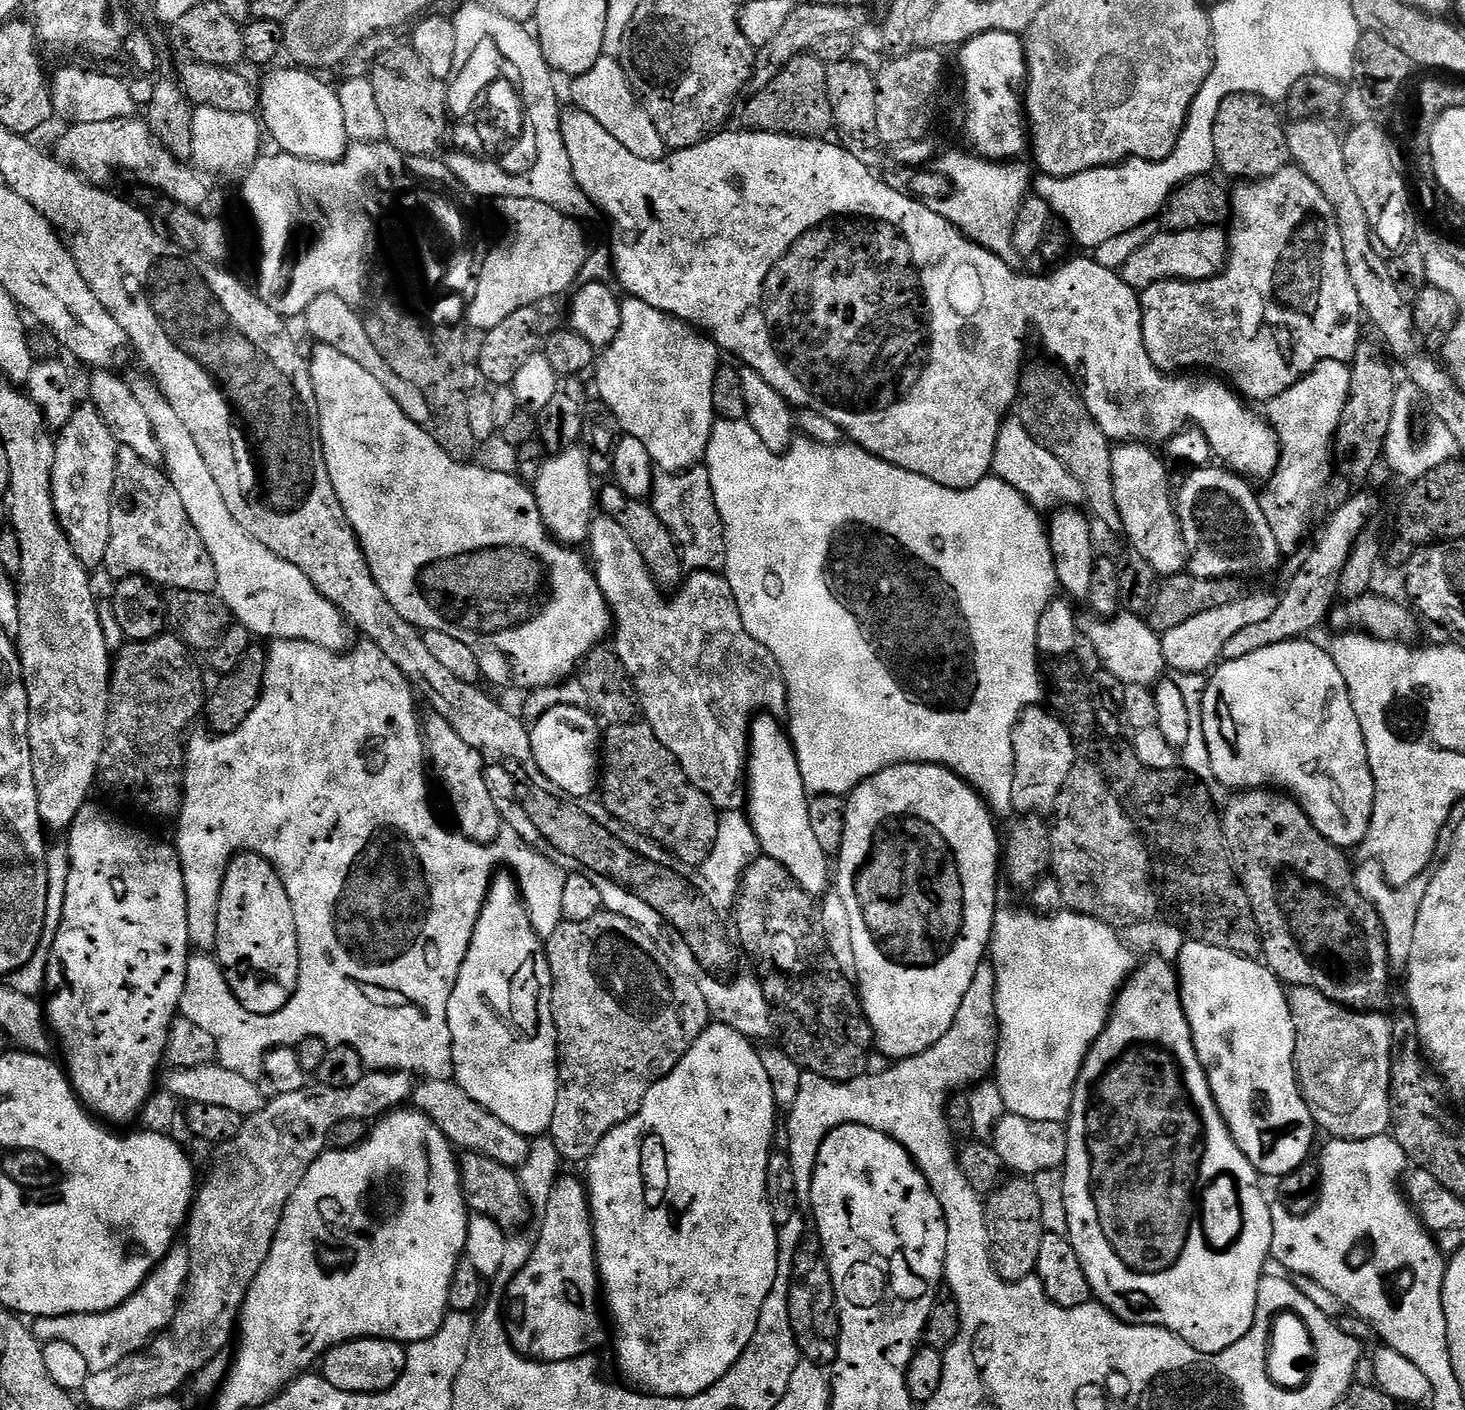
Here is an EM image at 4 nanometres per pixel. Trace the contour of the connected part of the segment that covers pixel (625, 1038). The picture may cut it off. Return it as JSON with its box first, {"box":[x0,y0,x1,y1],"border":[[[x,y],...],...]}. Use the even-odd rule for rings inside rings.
{"box":[546,910,710,1162],"border":[[[601,910],[586,922],[564,920],[546,939],[546,951],[552,971],[552,1017],[560,1061],[558,1102],[550,1139],[561,1161],[586,1162],[598,1142],[638,1114],[648,1091],[678,1066],[686,1050],[708,1027],[710,1013],[696,983],[683,976],[636,924],[613,912]]]}

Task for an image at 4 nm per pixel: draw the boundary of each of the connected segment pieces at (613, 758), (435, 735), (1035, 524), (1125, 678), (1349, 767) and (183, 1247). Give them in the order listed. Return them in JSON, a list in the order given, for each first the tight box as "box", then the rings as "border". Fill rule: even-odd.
[{"box":[598,723,721,866],"border":[[[648,723],[609,724],[603,729],[602,775],[598,780],[598,796],[615,820],[622,821],[626,827],[633,828],[641,836],[659,844],[669,854],[677,856],[683,864],[703,866],[706,858],[710,858],[718,838],[721,813],[712,805],[710,798],[698,790],[698,786],[688,781],[674,754],[670,754],[670,750],[658,742],[658,734],[654,734]]]},{"box":[422,711,502,844],"border":[[[429,711],[422,720],[424,734],[424,755],[427,763],[436,771],[448,800],[452,803],[452,812],[456,815],[455,827],[459,835],[478,844],[492,843],[498,837],[502,821],[498,806],[494,806],[494,798],[490,798],[490,786],[484,777],[484,763],[482,758],[462,742],[458,732],[454,730],[446,718],[437,712]]]},{"box":[706,419,1058,817],"border":[[[717,419],[708,443],[706,467],[724,527],[726,562],[722,569],[738,602],[748,633],[778,662],[788,691],[786,728],[800,759],[804,788],[812,796],[847,797],[866,778],[895,764],[942,764],[975,790],[997,817],[1012,812],[1014,746],[1012,731],[1025,708],[1039,705],[1042,692],[1032,688],[1032,667],[1038,661],[1036,639],[1042,610],[1057,599],[1058,585],[1048,545],[1045,521],[1031,502],[1004,480],[989,478],[973,488],[947,488],[918,474],[910,474],[851,442],[816,444],[796,438],[783,454],[769,450],[754,434],[747,419]]]},{"box":[1082,611,1165,686],"border":[[[1121,611],[1111,618],[1088,618],[1088,621],[1083,621],[1082,632],[1086,640],[1088,636],[1093,650],[1100,652],[1103,671],[1112,675],[1121,685],[1155,686],[1165,675],[1162,642],[1147,619]]]},{"box":[1203,638,1374,850],"border":[[[1301,638],[1287,640],[1278,646],[1270,646],[1266,650],[1256,650],[1245,658],[1223,661],[1207,679],[1203,694],[1203,734],[1206,738],[1208,757],[1211,760],[1211,769],[1214,770],[1215,781],[1231,790],[1262,790],[1271,788],[1283,790],[1291,796],[1302,811],[1310,818],[1310,822],[1336,848],[1351,850],[1359,849],[1364,843],[1374,804],[1374,778],[1370,770],[1370,762],[1366,754],[1366,742],[1362,734],[1362,726],[1358,722],[1358,714],[1354,714],[1354,706],[1350,702],[1350,694],[1346,682],[1342,678],[1342,670],[1334,666],[1331,651],[1311,644],[1311,639]]]},{"box":[31,1242,190,1373],"border":[[[184,1242],[173,1243],[164,1260],[144,1280],[142,1287],[126,1302],[122,1302],[109,1312],[95,1312],[94,1314],[74,1314],[73,1316],[41,1316],[31,1325],[32,1335],[44,1344],[57,1340],[66,1342],[86,1358],[89,1373],[110,1370],[122,1362],[122,1358],[133,1356],[135,1352],[143,1352],[161,1332],[165,1332],[172,1324],[176,1308],[184,1298],[184,1287],[190,1278],[190,1254],[188,1245]]]}]

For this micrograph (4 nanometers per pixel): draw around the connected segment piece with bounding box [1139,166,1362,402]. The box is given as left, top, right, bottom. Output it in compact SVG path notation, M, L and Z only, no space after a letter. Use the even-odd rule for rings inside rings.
M1285 166L1285 168L1278 170L1272 176L1264 177L1263 180L1240 182L1237 183L1235 187L1236 189L1231 189L1230 192L1230 225L1232 224L1232 229L1229 227L1226 232L1228 237L1228 259L1224 265L1223 272L1218 276L1212 276L1209 280L1163 280L1154 286L1143 289L1143 291L1139 293L1142 338L1144 339L1144 345L1146 346L1146 355L1150 358L1150 362L1154 362L1154 366L1158 371L1165 374L1180 374L1185 370L1211 370L1213 373L1223 377L1223 379L1227 381L1227 383L1231 385L1231 387L1235 389L1245 401L1253 402L1252 400L1261 400L1261 402L1267 402L1274 398L1278 398L1278 394L1290 390L1290 386L1297 384L1302 377L1306 374L1310 374L1310 370L1314 370L1314 366L1318 366L1322 362L1326 362L1327 360L1342 362L1343 364L1351 362L1355 358L1355 352L1358 350L1362 341L1362 335L1360 335L1360 320L1362 324L1362 313L1360 311L1360 303L1358 302L1358 292L1354 290L1354 282L1350 282L1350 274L1348 273L1347 262L1344 261L1343 251L1334 250L1334 246L1324 236L1321 217L1316 217L1316 211L1318 211L1320 207L1325 207L1324 194L1320 192L1315 182L1312 181L1301 168L1297 166Z

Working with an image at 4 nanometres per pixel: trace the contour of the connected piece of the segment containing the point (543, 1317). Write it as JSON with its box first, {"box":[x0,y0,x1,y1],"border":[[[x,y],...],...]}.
{"box":[503,1175,604,1364],"border":[[[561,1175],[552,1187],[552,1197],[542,1209],[542,1216],[544,1225],[538,1228],[534,1254],[510,1282],[506,1293],[508,1301],[503,1301],[504,1324],[517,1352],[530,1360],[541,1360],[544,1364],[577,1360],[579,1356],[595,1353],[595,1348],[604,1340],[604,1328],[600,1325],[602,1285],[596,1267],[596,1239],[592,1233],[592,1209],[588,1206],[585,1181]]]}

